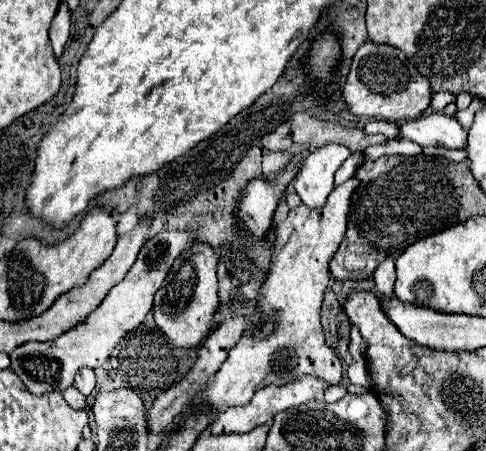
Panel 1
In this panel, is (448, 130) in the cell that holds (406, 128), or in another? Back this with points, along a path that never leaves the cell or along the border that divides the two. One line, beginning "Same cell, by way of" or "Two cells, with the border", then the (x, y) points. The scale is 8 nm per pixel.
Same cell, by way of (422, 135)

